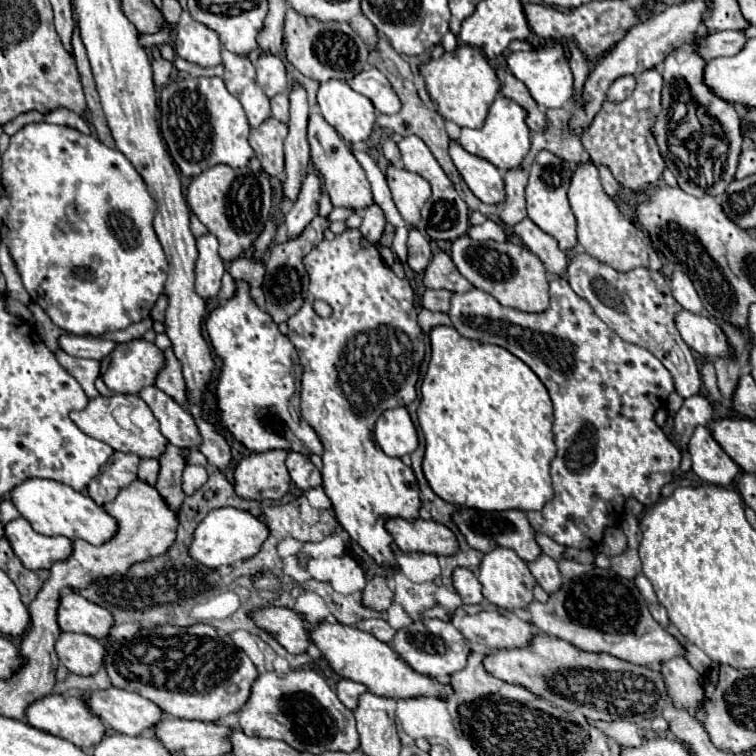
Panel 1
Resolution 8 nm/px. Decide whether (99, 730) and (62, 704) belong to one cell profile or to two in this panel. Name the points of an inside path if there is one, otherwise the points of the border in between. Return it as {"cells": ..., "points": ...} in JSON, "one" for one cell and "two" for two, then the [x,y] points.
{"cells":"one","points":[[83,715]]}

